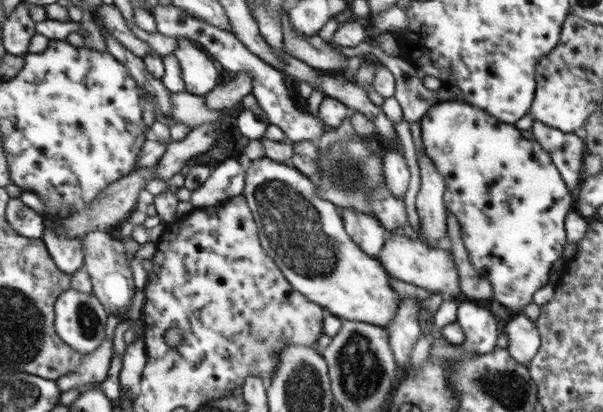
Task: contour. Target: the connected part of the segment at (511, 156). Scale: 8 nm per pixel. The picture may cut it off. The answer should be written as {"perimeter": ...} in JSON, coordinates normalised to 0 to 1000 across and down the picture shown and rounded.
{"perimeter":[[[766,238],[723,250],[697,289],[697,301],[703,367],[740,439],[736,498],[760,532],[779,636],[793,665],[813,682],[814,726],[862,762],[862,752],[882,733],[886,709],[909,684],[915,646],[932,621],[935,592],[942,587],[935,534],[942,512],[955,500],[954,473],[897,350],[866,333],[862,313],[851,301],[813,282]]]}

